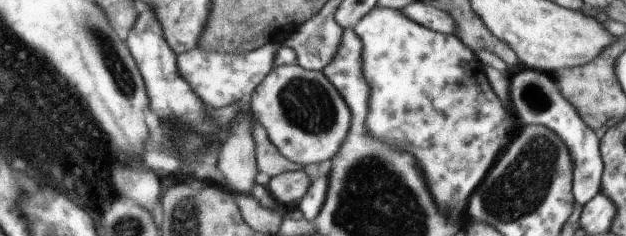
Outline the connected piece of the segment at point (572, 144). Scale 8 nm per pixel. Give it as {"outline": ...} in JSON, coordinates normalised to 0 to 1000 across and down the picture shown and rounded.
{"outline":[[[832,288],[831,305],[813,305],[812,377],[815,377],[815,428],[824,513],[834,521],[859,521],[872,530],[875,547],[885,547],[898,597],[904,597],[909,653],[914,661],[914,818],[920,869],[933,873],[958,805],[958,750],[962,750],[962,674],[957,648],[957,593],[950,568],[927,508],[917,453],[895,403],[890,360],[879,318],[858,297]]]}

